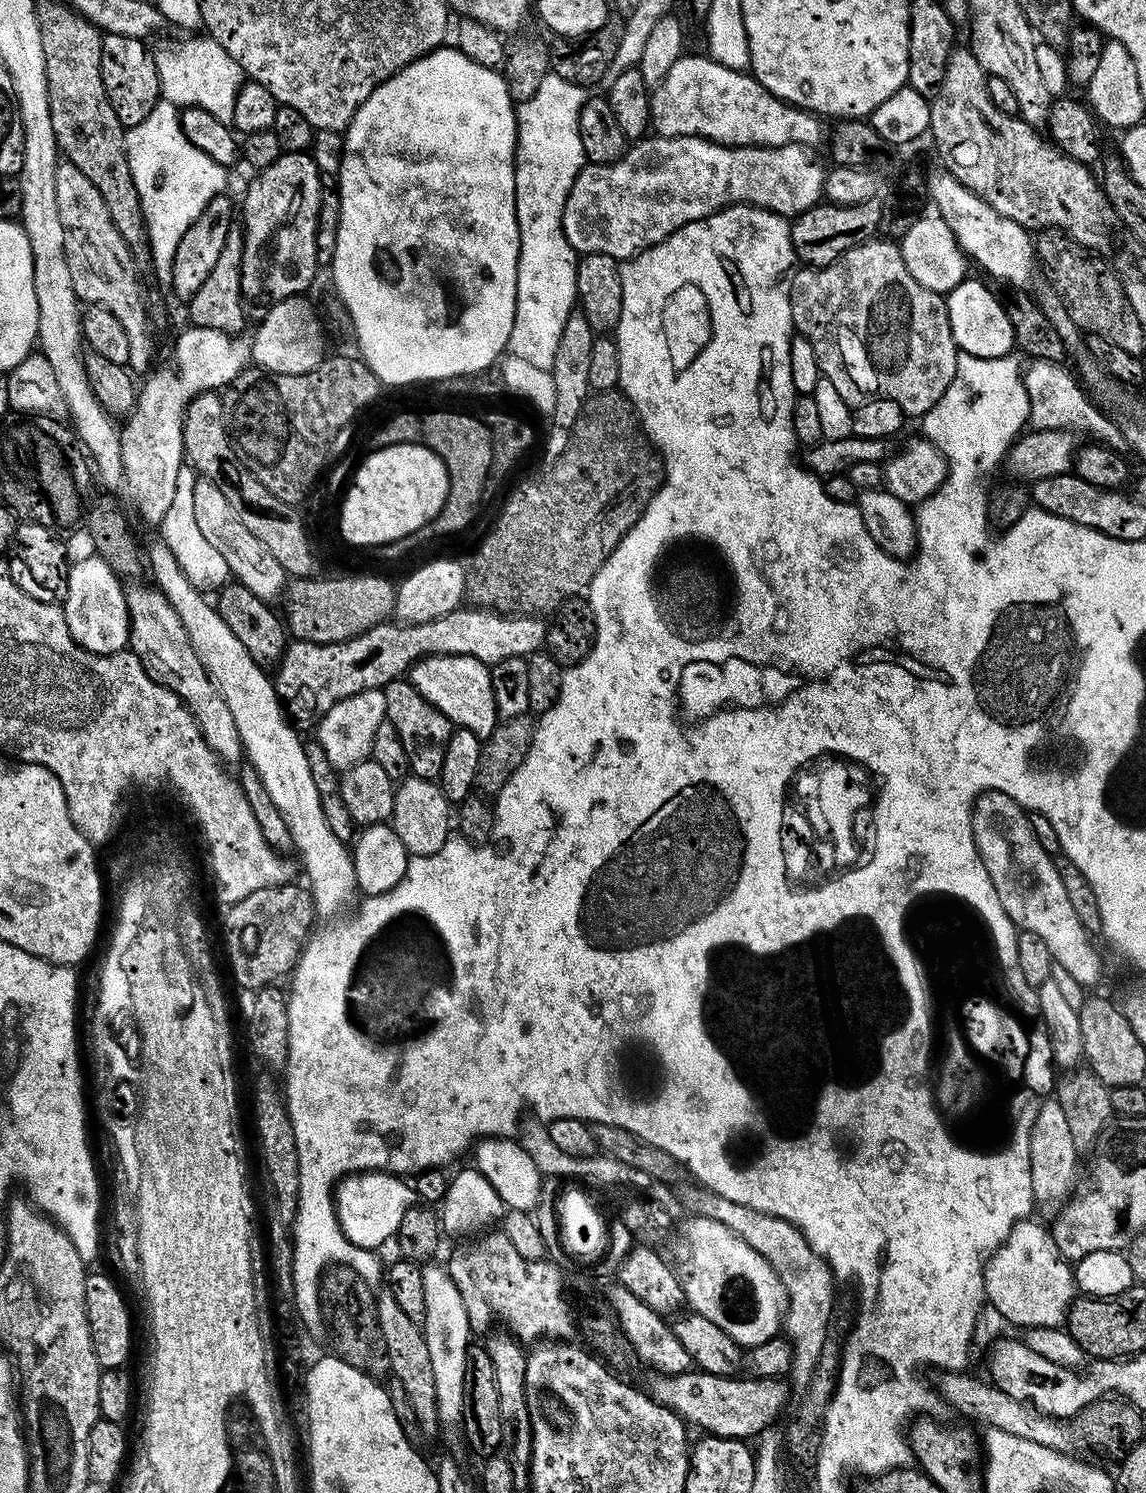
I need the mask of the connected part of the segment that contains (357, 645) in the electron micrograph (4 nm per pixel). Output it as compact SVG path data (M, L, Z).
M461 610L433 624L401 626L389 622L348 644L293 643L279 667L280 677L275 677L276 693L297 725L316 726L334 706L364 692L387 689L393 680L411 673L425 658L469 656L483 664L499 666L507 660L531 658L543 649L544 628L539 619L505 618L491 610L479 611Z

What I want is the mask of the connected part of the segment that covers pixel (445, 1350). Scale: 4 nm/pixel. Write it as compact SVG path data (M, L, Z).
M447 1275L428 1276L424 1282L425 1310L422 1321L424 1349L428 1351L428 1362L432 1368L432 1381L436 1387L436 1406L441 1421L459 1421L464 1405L464 1379L470 1359L468 1338L474 1329L468 1321L464 1303Z

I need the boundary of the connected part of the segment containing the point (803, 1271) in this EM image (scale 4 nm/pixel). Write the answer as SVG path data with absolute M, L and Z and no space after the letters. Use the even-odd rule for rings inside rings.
M745 1211L743 1240L764 1256L766 1262L777 1272L784 1283L788 1295L788 1313L783 1322L786 1340L792 1347L792 1371L790 1380L793 1385L807 1386L812 1381L819 1355L825 1345L828 1327L831 1324L834 1309L837 1307L837 1281L828 1264L806 1242L806 1238L792 1224Z

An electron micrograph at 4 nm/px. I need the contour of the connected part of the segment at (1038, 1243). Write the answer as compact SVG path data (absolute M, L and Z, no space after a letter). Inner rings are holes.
M1025 1222L1016 1229L1006 1247L993 1259L984 1271L984 1290L986 1300L991 1307L1002 1314L1009 1325L1017 1324L1025 1330L1063 1329L1068 1323L1073 1305L1078 1300L1076 1274L1073 1265L1064 1259L1055 1235L1050 1234L1040 1224Z

